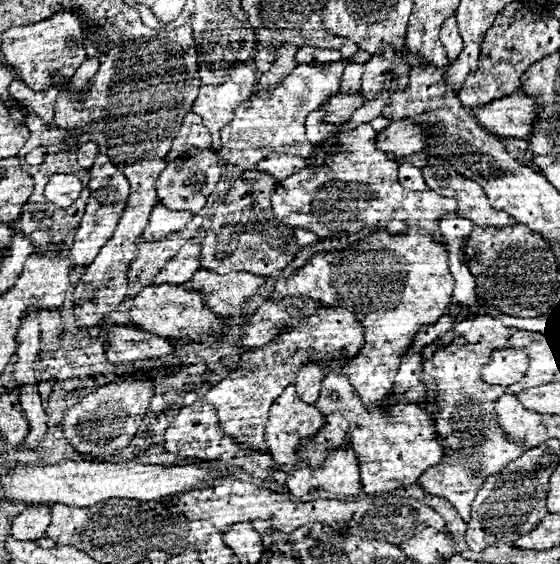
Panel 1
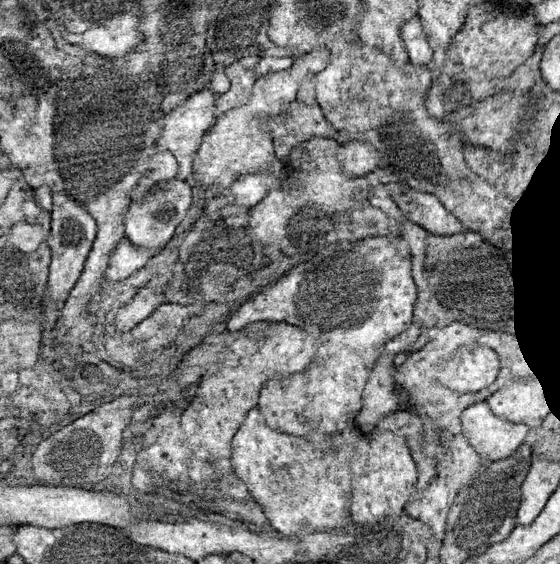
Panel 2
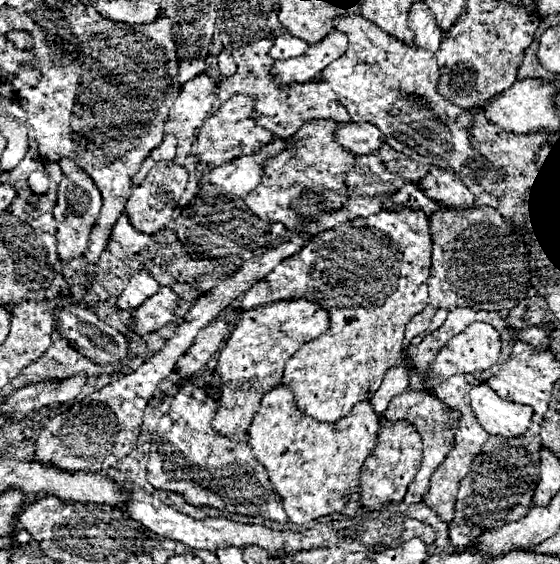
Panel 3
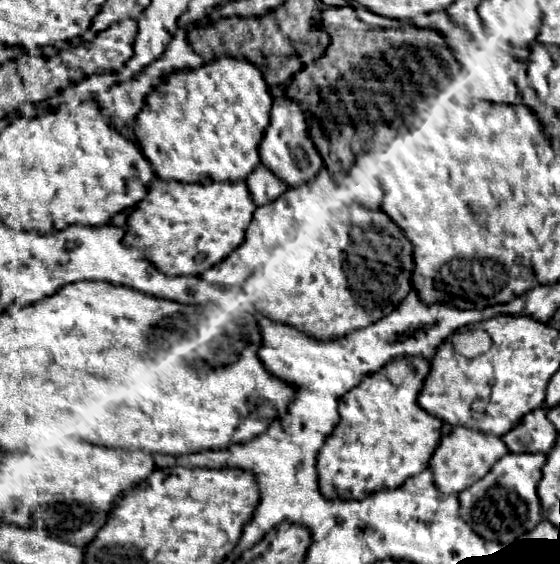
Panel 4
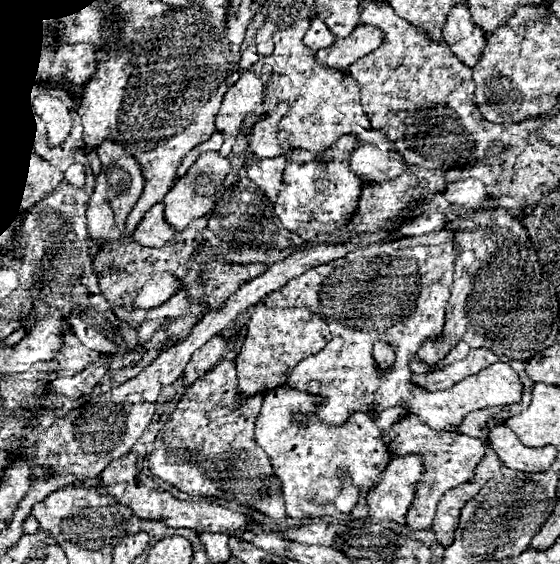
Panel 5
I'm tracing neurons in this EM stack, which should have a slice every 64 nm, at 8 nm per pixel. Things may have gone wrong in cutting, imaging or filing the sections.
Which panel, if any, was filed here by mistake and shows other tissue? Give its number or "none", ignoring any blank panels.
4

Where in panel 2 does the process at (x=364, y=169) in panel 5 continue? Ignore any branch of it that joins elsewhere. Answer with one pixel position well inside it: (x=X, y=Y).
(x=356, y=157)

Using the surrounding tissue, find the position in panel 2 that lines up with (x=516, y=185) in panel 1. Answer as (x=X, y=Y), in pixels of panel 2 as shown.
(x=470, y=195)

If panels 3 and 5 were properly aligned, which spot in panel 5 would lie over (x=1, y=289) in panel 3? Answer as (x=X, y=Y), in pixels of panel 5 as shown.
(x=26, y=276)

